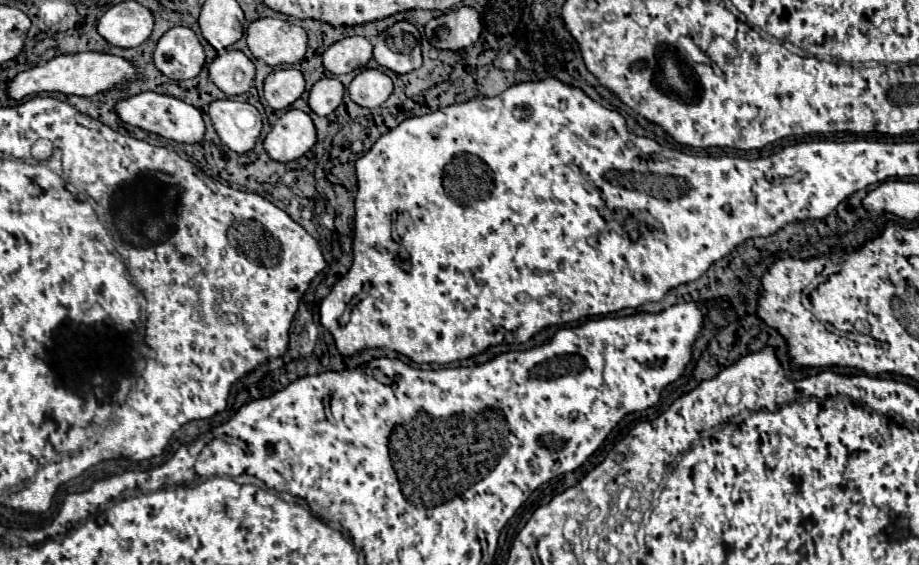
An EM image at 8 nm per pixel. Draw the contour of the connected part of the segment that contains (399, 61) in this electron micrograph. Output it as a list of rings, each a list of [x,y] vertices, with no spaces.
[[[408,21],[388,27],[374,39],[374,59],[394,73],[410,73],[418,69],[422,65],[418,29]]]

